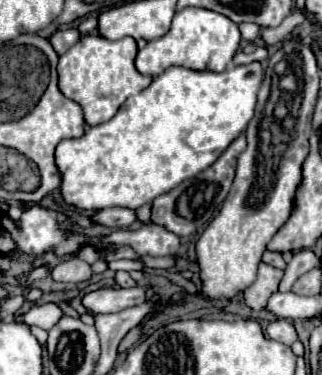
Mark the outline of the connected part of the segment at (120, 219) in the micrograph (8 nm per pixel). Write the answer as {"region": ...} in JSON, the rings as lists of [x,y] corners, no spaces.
{"region":[[[106,208],[106,210],[98,210],[92,216],[92,222],[118,230],[118,228],[128,228],[130,224],[134,224],[136,214],[134,214],[134,210],[126,210],[126,208]]]}

